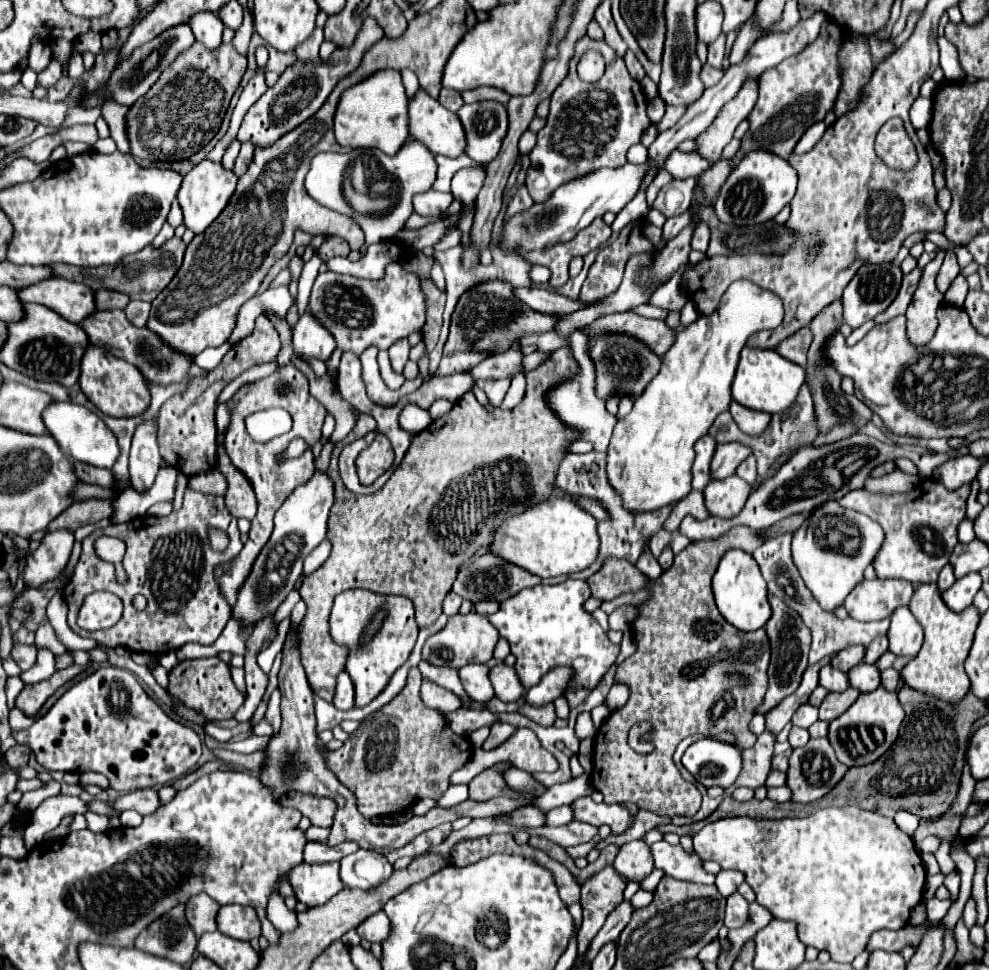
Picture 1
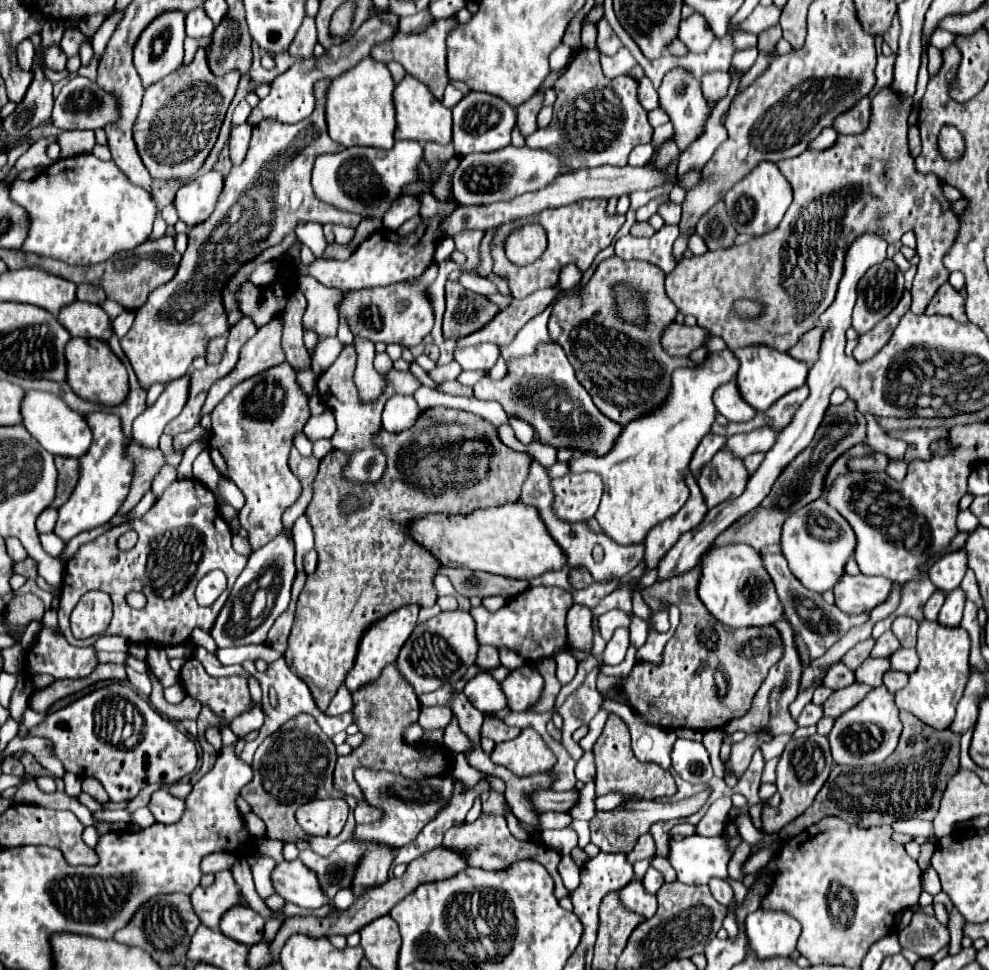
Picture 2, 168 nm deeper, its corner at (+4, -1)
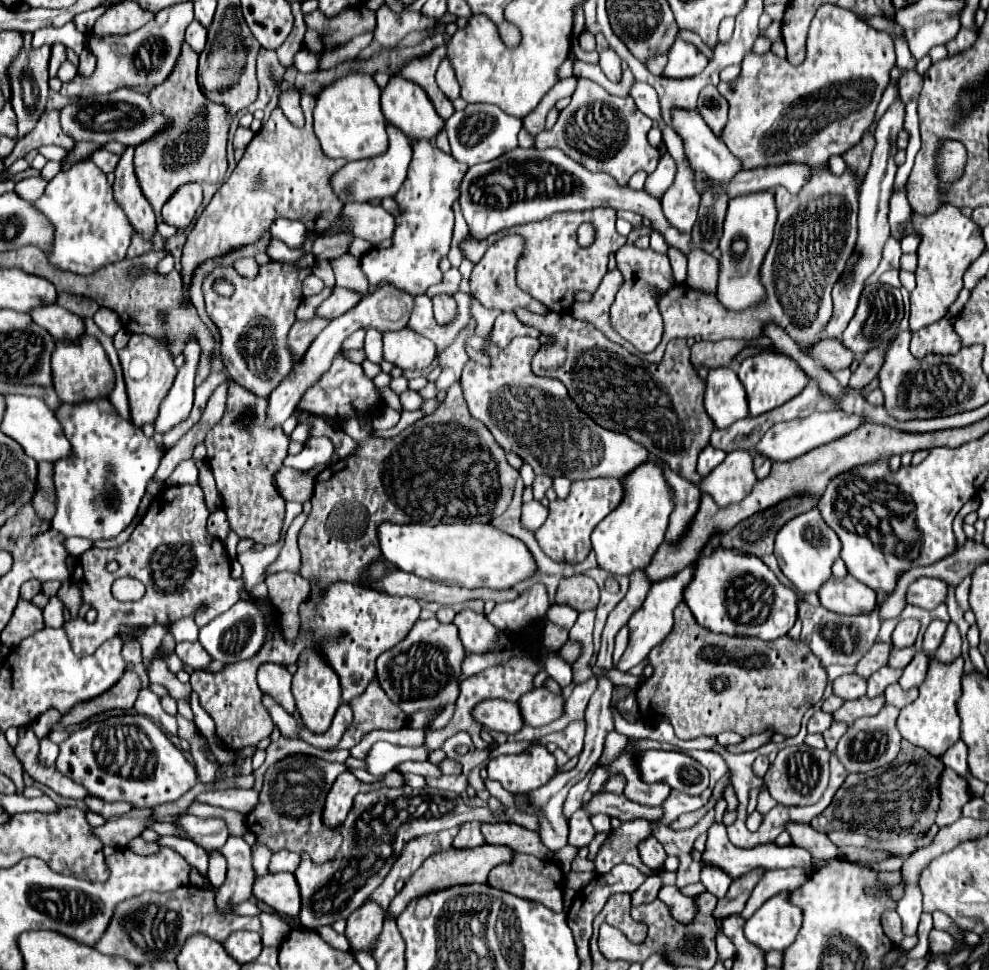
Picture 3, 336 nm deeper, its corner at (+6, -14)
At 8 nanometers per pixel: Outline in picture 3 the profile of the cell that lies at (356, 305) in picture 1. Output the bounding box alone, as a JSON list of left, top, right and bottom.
[384,329,436,369]

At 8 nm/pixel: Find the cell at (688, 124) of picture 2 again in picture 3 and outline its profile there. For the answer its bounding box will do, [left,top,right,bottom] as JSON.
[672,111,742,183]

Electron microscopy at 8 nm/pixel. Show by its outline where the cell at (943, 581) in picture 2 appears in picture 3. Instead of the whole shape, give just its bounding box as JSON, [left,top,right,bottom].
[906,577,948,611]

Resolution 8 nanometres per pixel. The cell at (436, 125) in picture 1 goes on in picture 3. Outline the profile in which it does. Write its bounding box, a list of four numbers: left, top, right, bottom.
[380,75,444,139]

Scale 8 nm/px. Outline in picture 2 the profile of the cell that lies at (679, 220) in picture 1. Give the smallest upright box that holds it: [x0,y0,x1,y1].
[616,224,678,274]

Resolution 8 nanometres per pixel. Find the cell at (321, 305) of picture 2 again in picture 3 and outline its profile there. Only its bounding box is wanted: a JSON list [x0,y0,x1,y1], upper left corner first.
[316,287,364,319]

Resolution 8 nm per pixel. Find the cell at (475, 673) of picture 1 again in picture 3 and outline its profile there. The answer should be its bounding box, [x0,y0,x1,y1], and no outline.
[474,699,524,735]

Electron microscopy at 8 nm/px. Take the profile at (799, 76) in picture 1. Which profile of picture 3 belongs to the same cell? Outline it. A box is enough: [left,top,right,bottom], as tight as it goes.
[718,5,896,169]

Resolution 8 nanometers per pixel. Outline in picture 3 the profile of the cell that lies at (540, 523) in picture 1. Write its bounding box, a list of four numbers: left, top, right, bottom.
[378,521,536,589]

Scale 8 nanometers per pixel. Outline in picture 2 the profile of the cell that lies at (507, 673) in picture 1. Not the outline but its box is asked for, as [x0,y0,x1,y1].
[500,664,544,712]

